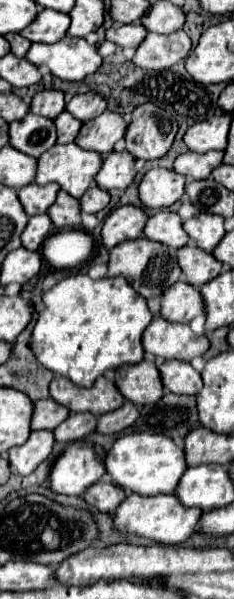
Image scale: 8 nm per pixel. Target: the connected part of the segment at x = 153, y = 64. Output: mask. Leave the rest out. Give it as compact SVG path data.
M181 29L169 35L149 33L139 45L133 63L141 69L167 69L185 59L191 51L191 39Z

